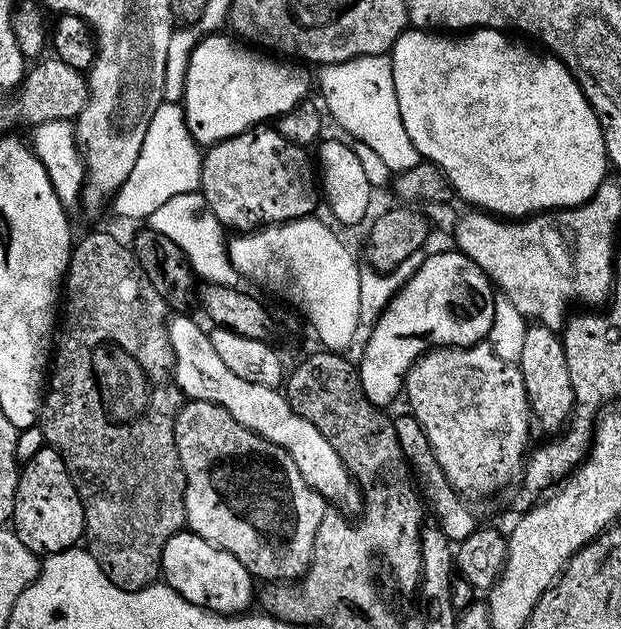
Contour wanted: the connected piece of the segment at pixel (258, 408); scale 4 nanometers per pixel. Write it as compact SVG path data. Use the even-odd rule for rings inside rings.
M185 313L174 314L167 323L169 347L173 350L172 373L180 394L186 400L202 399L227 409L227 413L231 413L239 425L254 431L256 435L262 435L276 447L283 448L291 461L295 461L299 473L303 473L303 481L307 481L307 485L311 485L311 489L319 492L334 508L346 512L360 510L363 505L361 488L345 467L339 453L331 449L331 441L327 441L327 437L323 437L323 433L319 433L311 421L299 417L299 413L291 409L278 388L255 385L231 373L231 369L223 365L219 353L215 353L215 345L211 345L209 340L209 331L187 316Z

